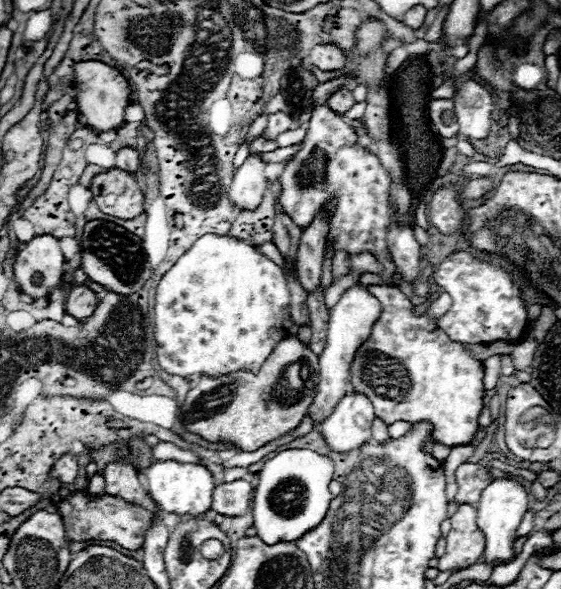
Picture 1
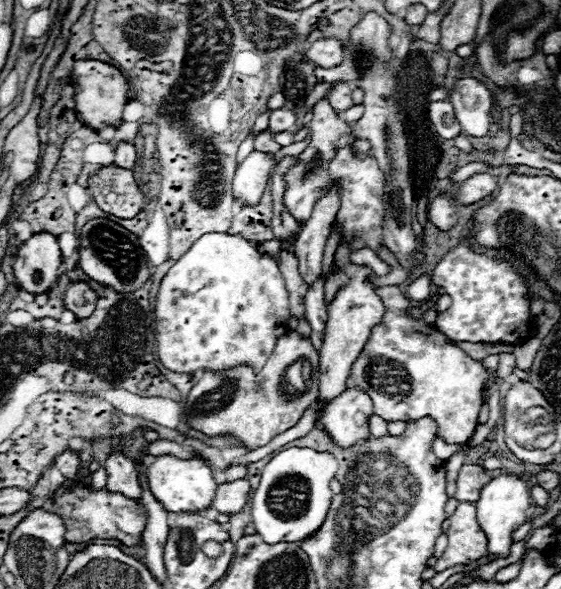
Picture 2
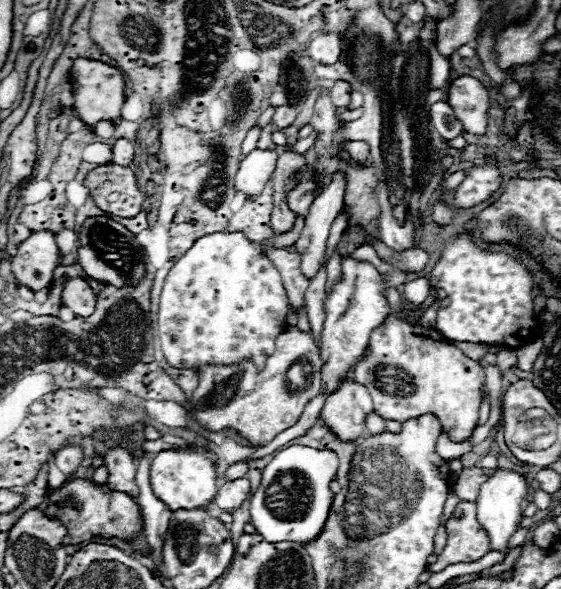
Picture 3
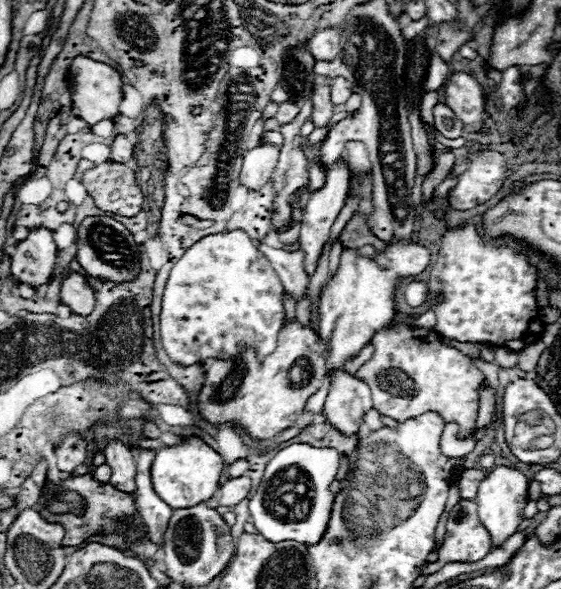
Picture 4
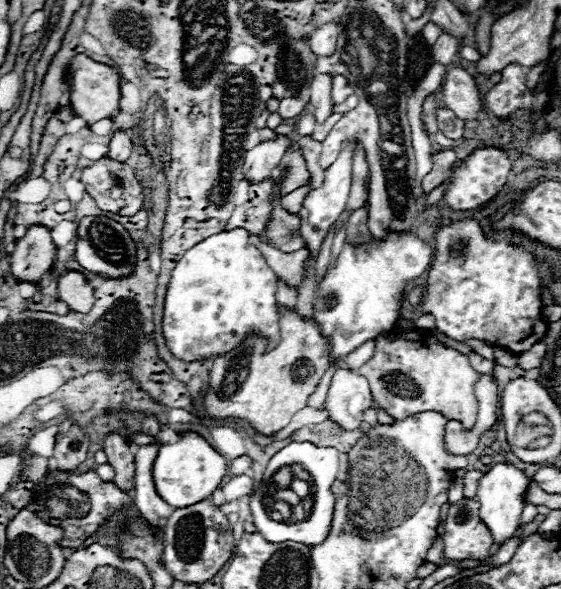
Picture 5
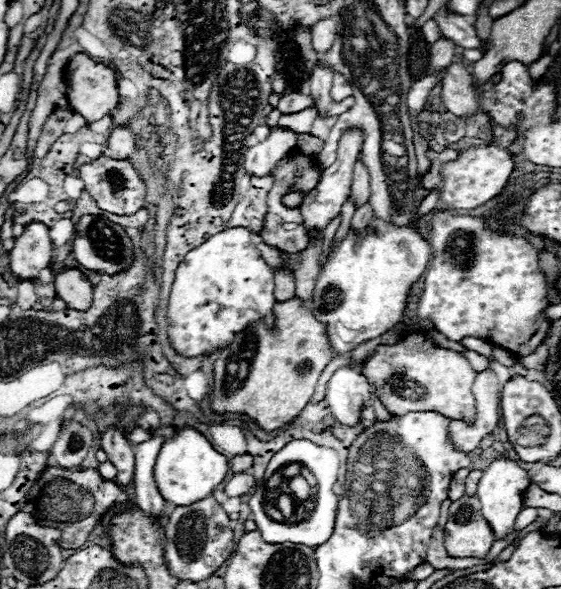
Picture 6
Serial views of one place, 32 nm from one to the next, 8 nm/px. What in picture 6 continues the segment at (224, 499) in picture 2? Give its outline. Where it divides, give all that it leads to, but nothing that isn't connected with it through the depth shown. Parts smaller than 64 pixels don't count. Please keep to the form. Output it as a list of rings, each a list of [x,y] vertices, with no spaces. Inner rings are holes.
[[[240,472],[240,474],[234,474],[234,478],[226,484],[224,492],[228,496],[242,496],[242,494],[248,494],[254,488],[254,484],[256,484],[254,476],[250,476],[246,472]]]

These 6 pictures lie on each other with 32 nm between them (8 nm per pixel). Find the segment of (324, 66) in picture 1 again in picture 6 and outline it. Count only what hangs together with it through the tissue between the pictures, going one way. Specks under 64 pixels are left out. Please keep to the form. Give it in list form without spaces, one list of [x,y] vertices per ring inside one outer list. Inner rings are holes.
[[[336,18],[318,20],[312,26],[312,46],[318,52],[328,52],[336,38]]]

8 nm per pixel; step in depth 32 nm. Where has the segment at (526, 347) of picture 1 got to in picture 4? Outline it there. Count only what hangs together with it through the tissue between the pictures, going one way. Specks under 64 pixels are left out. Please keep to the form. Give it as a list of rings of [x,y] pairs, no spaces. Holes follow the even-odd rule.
[[[538,340],[538,342],[530,344],[528,348],[520,350],[520,352],[518,352],[518,368],[524,370],[524,372],[530,372],[532,368],[536,368],[538,358],[542,356],[542,352],[544,352],[544,344],[542,344],[542,340]]]

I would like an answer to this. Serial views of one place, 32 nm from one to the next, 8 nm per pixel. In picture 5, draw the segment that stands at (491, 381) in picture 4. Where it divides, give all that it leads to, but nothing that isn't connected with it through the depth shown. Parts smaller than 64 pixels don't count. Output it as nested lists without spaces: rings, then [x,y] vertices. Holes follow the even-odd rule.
[[[475,352],[468,355],[469,361],[474,369],[483,374],[494,375],[494,363]]]

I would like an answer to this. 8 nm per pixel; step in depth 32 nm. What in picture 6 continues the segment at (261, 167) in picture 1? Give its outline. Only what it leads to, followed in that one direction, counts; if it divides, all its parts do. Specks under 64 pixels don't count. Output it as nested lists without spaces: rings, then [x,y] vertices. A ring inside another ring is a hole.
[[[282,126],[270,128],[270,134],[266,140],[246,150],[244,154],[246,172],[254,176],[272,174],[276,162],[296,146],[296,140],[298,140],[298,134],[290,128],[282,128]]]

